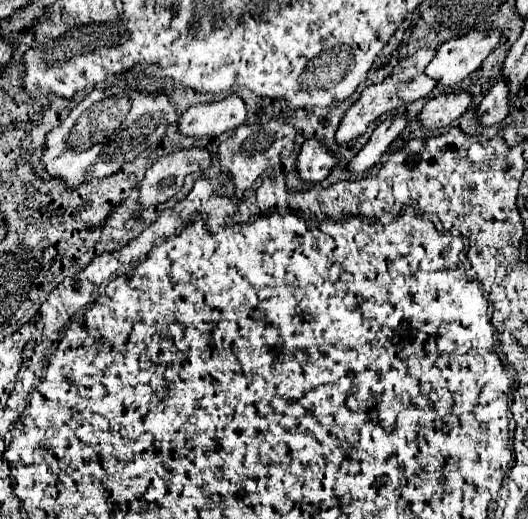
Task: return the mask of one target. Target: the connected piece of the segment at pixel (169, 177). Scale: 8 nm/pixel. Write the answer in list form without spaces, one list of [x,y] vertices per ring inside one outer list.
[[[202,148],[180,150],[168,156],[162,156],[154,162],[140,184],[140,208],[154,206],[158,200],[170,200],[176,196],[184,184],[184,178],[194,172],[202,172],[210,166],[210,154]]]

